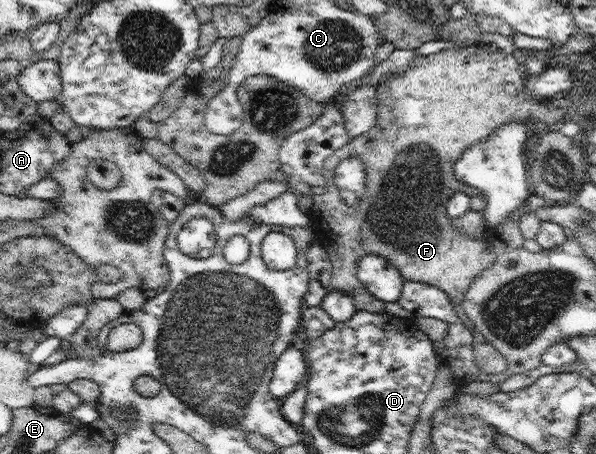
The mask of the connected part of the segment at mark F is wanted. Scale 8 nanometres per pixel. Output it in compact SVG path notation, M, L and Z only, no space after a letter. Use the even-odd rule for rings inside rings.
M482 46L445 48L433 56L416 55L398 78L388 79L388 82L376 87L376 125L364 135L350 140L350 143L333 152L324 161L323 175L327 182L327 192L311 197L313 206L309 215L312 225L332 263L330 289L349 294L354 299L357 311L384 313L384 302L372 294L365 293L364 286L357 277L358 263L362 256L372 253L383 256L399 269L404 279L428 283L438 287L440 291L445 291L460 321L474 332L476 340L473 345L473 357L478 366L488 374L504 372L508 365L506 357L477 330L465 313L462 301L472 281L483 270L489 269L497 256L493 251L490 236L467 237L452 226L452 218L447 215L447 203L455 193L474 193L472 187L456 180L453 169L468 147L486 142L504 124L539 120L559 130L571 119L568 116L568 107L550 108L534 99L526 89L526 82L528 76L524 62L503 52L486 52ZM351 156L361 158L365 164L365 189L368 193L363 203L354 208L344 204L339 187L333 179L338 163Z

